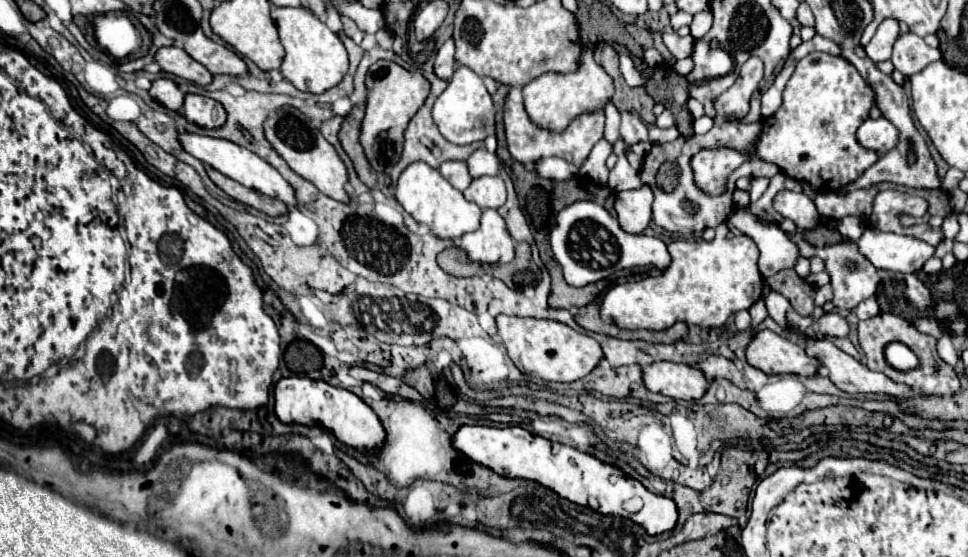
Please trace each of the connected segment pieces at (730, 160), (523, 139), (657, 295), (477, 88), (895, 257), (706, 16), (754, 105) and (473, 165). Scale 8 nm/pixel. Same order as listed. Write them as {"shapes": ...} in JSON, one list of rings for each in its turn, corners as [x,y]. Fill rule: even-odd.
{"shapes":[[[[729,148],[701,150],[697,156],[693,156],[693,162],[691,162],[697,186],[707,194],[725,192],[727,176],[737,166],[741,166],[743,160],[745,160],[743,154]]],[[[509,94],[503,106],[503,124],[505,124],[505,134],[507,134],[507,146],[509,152],[515,160],[519,160],[521,164],[531,164],[535,160],[539,160],[541,156],[557,156],[563,158],[575,166],[583,166],[583,162],[587,160],[591,148],[603,138],[603,124],[605,124],[605,114],[603,112],[591,112],[591,114],[581,114],[579,118],[575,118],[569,128],[561,134],[553,134],[549,130],[541,130],[537,126],[533,126],[533,122],[529,120],[525,108],[523,108],[523,100],[521,94]]],[[[725,222],[715,228],[715,238],[705,244],[699,240],[671,242],[671,266],[661,276],[645,280],[627,281],[613,286],[601,300],[601,320],[627,330],[665,330],[675,322],[697,324],[701,328],[723,328],[727,318],[739,310],[749,310],[763,298],[763,280],[757,268],[759,250],[747,236],[727,238]]],[[[459,66],[449,80],[445,92],[435,100],[433,120],[439,126],[439,132],[453,144],[471,144],[475,140],[485,140],[495,134],[495,112],[491,96],[481,80],[471,68]]],[[[867,228],[857,240],[859,252],[879,270],[893,272],[917,272],[923,262],[933,256],[933,246],[915,240],[911,236],[897,236],[893,232],[881,232],[877,228]]],[[[709,10],[695,14],[695,16],[693,16],[693,22],[689,24],[691,36],[693,36],[695,40],[697,40],[697,38],[703,38],[703,36],[709,32],[711,24],[713,24],[713,14],[711,14]]],[[[753,94],[751,96],[751,108],[749,108],[749,114],[741,120],[741,122],[757,122],[759,118],[761,118],[761,114],[759,114],[759,98],[761,98],[761,94]]],[[[485,148],[475,150],[467,160],[465,160],[467,168],[469,168],[469,176],[471,178],[481,178],[481,176],[497,176],[499,172],[499,158],[497,154],[487,152]]]]}

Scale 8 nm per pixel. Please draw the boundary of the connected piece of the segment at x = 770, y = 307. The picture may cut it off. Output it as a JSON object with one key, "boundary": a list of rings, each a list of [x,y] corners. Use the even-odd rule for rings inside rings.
{"boundary":[[[769,292],[765,298],[765,306],[769,316],[783,328],[787,328],[787,320],[785,320],[785,312],[789,308],[789,300],[785,296],[781,296],[779,292]]]}

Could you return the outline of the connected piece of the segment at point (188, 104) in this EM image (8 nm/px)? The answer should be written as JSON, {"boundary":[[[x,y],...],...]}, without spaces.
{"boundary":[[[199,94],[185,96],[183,116],[201,128],[219,128],[225,124],[225,118],[227,118],[227,114],[219,102],[207,98],[207,96],[199,96]]]}

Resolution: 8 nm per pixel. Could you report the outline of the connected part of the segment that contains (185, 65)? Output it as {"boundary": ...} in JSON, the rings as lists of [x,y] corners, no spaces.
{"boundary":[[[167,46],[159,48],[155,54],[155,62],[161,66],[163,72],[175,74],[179,78],[185,78],[189,82],[195,82],[199,86],[207,86],[211,82],[211,72],[187,56],[187,52],[179,46]]]}

